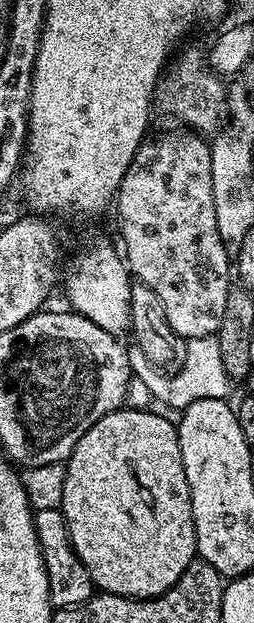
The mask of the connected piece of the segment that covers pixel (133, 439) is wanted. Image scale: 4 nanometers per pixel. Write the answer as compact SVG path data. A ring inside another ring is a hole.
M123 406L116 412L110 412L72 450L69 460L65 461L64 467L66 477L64 478L64 498L62 499L62 516L66 520L66 529L70 531L70 541L88 574L92 578L95 589L99 593L108 596L127 596L133 600L151 600L154 596L159 596L167 592L173 584L184 574L184 570L196 559L196 530L194 529L194 519L192 518L192 498L190 497L190 487L188 478L184 474L184 462L180 458L180 442L178 441L178 429L175 421L169 420L166 416L161 416L158 412L141 412L138 408Z

